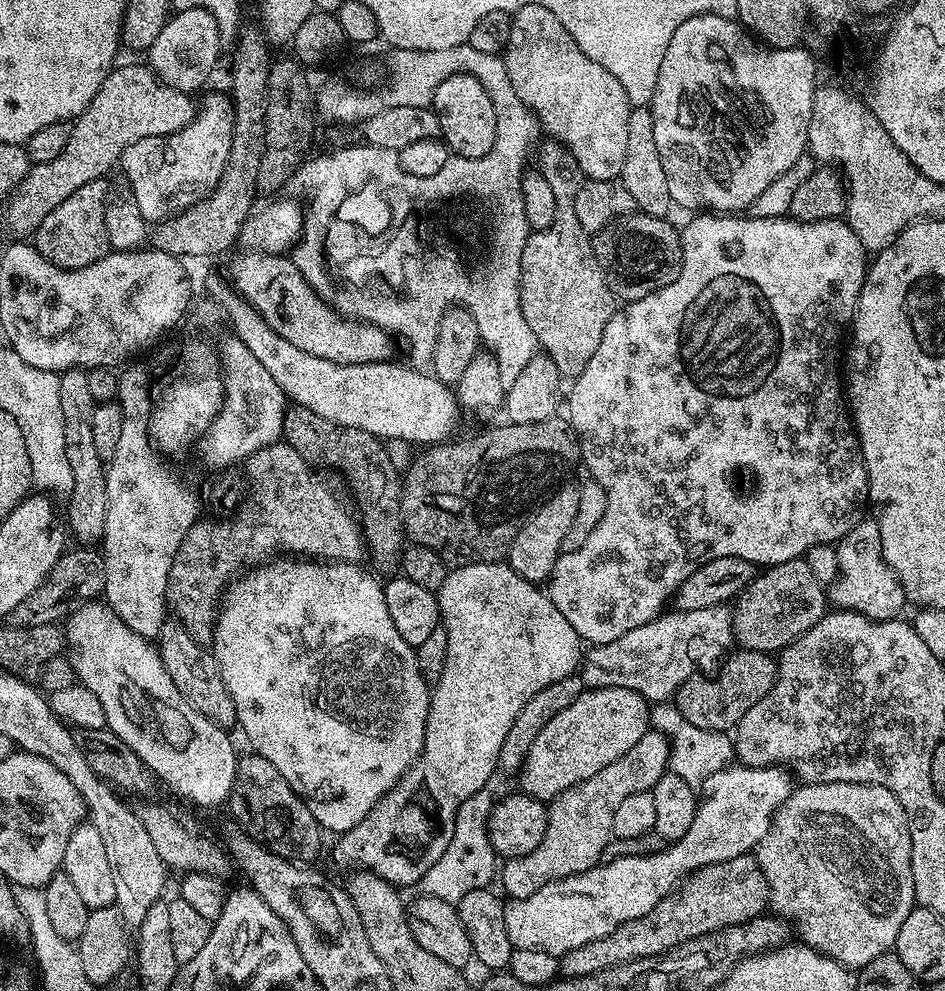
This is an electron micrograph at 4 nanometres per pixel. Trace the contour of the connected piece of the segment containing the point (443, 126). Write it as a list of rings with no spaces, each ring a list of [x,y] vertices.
[[[451,76],[438,86],[431,109],[440,123],[440,136],[451,155],[462,158],[482,158],[494,146],[496,116],[487,87],[473,76]]]

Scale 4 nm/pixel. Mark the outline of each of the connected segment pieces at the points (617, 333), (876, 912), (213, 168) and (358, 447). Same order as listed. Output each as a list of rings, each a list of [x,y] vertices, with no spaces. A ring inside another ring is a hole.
[[[696,214],[696,215],[693,215],[693,216],[696,216],[696,217],[694,217],[694,218],[693,218],[693,220],[692,220],[692,221],[690,221],[690,222],[689,222],[689,224],[688,224],[688,225],[686,225],[686,226],[685,226],[685,228],[682,228],[682,231],[681,231],[681,232],[680,232],[680,245],[681,245],[681,246],[682,246],[682,270],[681,270],[681,271],[680,271],[680,273],[679,273],[679,274],[678,274],[678,278],[674,278],[674,282],[670,282],[670,286],[662,286],[662,290],[654,290],[654,294],[646,294],[646,298],[642,298],[642,299],[641,299],[641,300],[634,300],[634,301],[631,301],[631,302],[628,302],[628,303],[625,303],[625,304],[624,304],[624,305],[623,305],[623,307],[624,307],[624,309],[622,309],[622,310],[621,310],[621,312],[620,312],[620,309],[619,309],[619,310],[616,310],[616,311],[613,311],[613,313],[612,313],[612,317],[611,317],[611,318],[610,318],[610,322],[609,322],[609,323],[608,323],[608,325],[607,325],[607,326],[606,326],[606,334],[602,334],[602,342],[600,342],[600,343],[599,343],[599,344],[598,344],[598,350],[597,350],[597,351],[596,351],[596,353],[595,353],[595,354],[594,354],[594,358],[592,358],[592,359],[591,359],[591,360],[590,360],[590,362],[589,362],[589,363],[588,363],[588,366],[587,366],[587,368],[586,368],[586,370],[584,370],[584,371],[583,371],[583,372],[582,372],[582,374],[581,374],[581,375],[580,375],[580,376],[577,376],[577,377],[575,377],[575,380],[574,380],[574,383],[573,383],[573,384],[576,384],[576,385],[574,385],[574,386],[573,386],[573,388],[572,388],[572,393],[570,393],[570,394],[569,394],[569,396],[566,396],[566,404],[567,404],[567,400],[568,400],[568,413],[566,413],[566,416],[567,416],[567,419],[568,419],[568,420],[569,420],[569,421],[570,421],[570,423],[571,423],[571,425],[572,425],[572,431],[573,431],[573,432],[575,432],[575,434],[576,434],[576,439],[577,439],[577,440],[579,440],[579,441],[580,441],[580,450],[581,450],[581,453],[582,453],[582,464],[585,464],[585,466],[586,466],[586,467],[588,467],[588,473],[587,473],[587,475],[588,475],[588,476],[589,476],[589,477],[591,477],[591,479],[593,479],[593,480],[597,480],[597,482],[599,482],[599,483],[600,483],[600,485],[601,485],[601,486],[602,486],[602,490],[606,490],[606,514],[605,514],[605,515],[604,515],[604,516],[603,516],[603,517],[602,517],[602,522],[598,522],[598,526],[597,526],[597,527],[596,527],[596,529],[595,529],[595,530],[593,530],[593,532],[592,532],[592,533],[590,533],[590,538],[586,538],[586,542],[582,542],[582,546],[578,546],[578,550],[574,550],[574,551],[573,551],[573,552],[561,552],[561,554],[560,554],[560,557],[559,557],[559,558],[558,558],[558,559],[556,559],[556,561],[555,561],[555,562],[554,562],[554,570],[553,570],[553,571],[552,571],[552,575],[551,575],[551,576],[549,576],[549,577],[548,577],[548,579],[547,579],[547,581],[546,581],[546,591],[547,591],[547,593],[548,593],[548,597],[550,597],[550,599],[551,599],[551,600],[552,600],[552,601],[553,601],[553,602],[554,602],[554,606],[558,606],[558,611],[559,611],[559,612],[560,612],[560,613],[561,613],[561,614],[562,614],[562,615],[564,615],[564,616],[565,616],[565,617],[566,617],[566,622],[570,622],[570,626],[574,626],[574,630],[575,630],[575,631],[576,631],[576,634],[577,634],[577,636],[579,636],[579,637],[580,637],[580,639],[581,639],[581,641],[584,641],[584,642],[587,642],[587,643],[588,643],[588,644],[589,644],[589,645],[592,645],[592,646],[595,646],[595,645],[598,645],[598,644],[602,644],[602,643],[604,643],[604,641],[605,641],[605,639],[606,639],[606,634],[619,634],[619,633],[622,633],[622,632],[629,632],[629,631],[630,631],[630,630],[638,630],[638,626],[646,626],[646,625],[647,625],[647,624],[648,624],[648,623],[650,623],[650,622],[651,622],[651,620],[659,620],[659,619],[660,619],[660,618],[661,618],[661,616],[662,616],[662,613],[663,613],[663,612],[664,612],[664,611],[665,611],[665,609],[663,609],[663,608],[664,608],[664,607],[666,607],[666,606],[667,606],[667,604],[668,604],[668,599],[669,599],[669,600],[670,600],[670,601],[671,601],[671,600],[672,600],[672,599],[673,599],[673,597],[675,597],[675,594],[676,594],[676,592],[677,592],[677,591],[678,591],[678,590],[679,590],[679,588],[680,588],[680,587],[681,587],[681,586],[682,586],[682,584],[683,584],[683,583],[684,583],[684,582],[686,582],[686,580],[687,580],[687,579],[688,579],[688,578],[690,578],[690,574],[694,574],[694,570],[698,570],[698,569],[699,569],[699,568],[701,568],[701,567],[702,567],[702,565],[704,565],[704,564],[705,564],[705,563],[706,563],[706,562],[710,562],[710,561],[711,561],[711,560],[713,560],[713,559],[714,559],[714,558],[742,558],[742,559],[743,559],[743,560],[749,560],[749,561],[751,561],[751,563],[752,563],[752,564],[755,564],[755,565],[757,565],[757,566],[771,566],[771,565],[774,565],[774,564],[781,564],[781,563],[782,563],[782,562],[790,562],[790,561],[791,561],[791,560],[798,560],[798,559],[801,559],[801,557],[803,557],[803,556],[804,556],[804,555],[805,555],[805,552],[806,552],[806,551],[807,551],[807,550],[809,550],[809,548],[810,548],[810,547],[814,547],[814,545],[816,545],[816,544],[833,544],[833,545],[835,545],[835,544],[836,544],[836,543],[837,543],[837,542],[839,542],[839,541],[841,541],[841,540],[843,540],[843,538],[844,538],[844,535],[846,535],[846,534],[847,534],[847,533],[848,533],[848,532],[849,532],[849,531],[850,531],[850,529],[851,529],[851,528],[853,528],[853,526],[854,526],[854,525],[855,525],[855,524],[859,524],[859,523],[860,523],[860,521],[861,521],[861,520],[863,520],[863,519],[865,519],[865,516],[866,516],[866,512],[864,512],[864,507],[866,507],[866,506],[867,506],[867,507],[869,507],[869,504],[870,504],[870,501],[869,501],[869,499],[868,499],[868,471],[867,471],[867,470],[866,470],[866,466],[865,466],[865,465],[864,465],[864,455],[863,455],[863,454],[862,454],[862,450],[861,450],[861,449],[860,449],[860,439],[858,439],[858,438],[857,438],[857,437],[856,437],[856,429],[855,429],[855,427],[854,427],[854,421],[853,421],[853,419],[852,419],[852,417],[851,417],[851,415],[850,415],[850,408],[849,408],[849,405],[848,405],[848,404],[847,404],[847,403],[846,403],[846,388],[845,388],[845,385],[844,385],[844,384],[843,384],[843,383],[842,383],[842,345],[843,345],[843,344],[844,344],[844,343],[845,343],[845,340],[846,340],[846,333],[847,333],[847,332],[848,332],[848,331],[849,331],[849,328],[850,328],[850,325],[851,325],[851,322],[852,322],[852,319],[854,319],[854,317],[855,317],[855,316],[856,316],[856,307],[857,307],[857,306],[858,306],[858,298],[859,298],[859,297],[860,297],[860,291],[861,291],[861,290],[862,290],[862,286],[863,286],[863,285],[864,285],[864,277],[865,277],[865,276],[867,276],[867,275],[868,275],[868,266],[869,266],[869,263],[870,263],[870,256],[869,256],[869,253],[868,253],[868,252],[867,252],[867,251],[866,251],[866,249],[865,249],[865,246],[864,246],[864,243],[863,243],[863,242],[862,242],[862,241],[860,241],[860,239],[859,239],[859,238],[858,238],[858,234],[854,234],[854,230],[853,230],[853,229],[852,229],[852,228],[851,228],[851,226],[849,226],[849,224],[848,224],[848,221],[847,221],[847,219],[844,219],[844,218],[837,218],[837,219],[834,219],[834,220],[815,220],[815,221],[814,221],[814,222],[806,222],[806,221],[805,221],[805,220],[793,220],[793,219],[792,219],[792,217],[791,217],[791,216],[789,216],[789,215],[786,215],[786,216],[771,216],[771,217],[770,217],[770,218],[758,218],[758,217],[757,217],[757,216],[753,216],[753,215],[751,215],[751,214]],[[732,468],[749,468],[749,470],[750,470],[750,471],[752,471],[752,472],[753,472],[753,474],[754,474],[754,475],[756,475],[756,476],[757,476],[757,478],[758,478],[758,479],[760,479],[760,496],[748,496],[748,497],[744,497],[744,496],[736,496],[736,492],[735,492],[735,490],[734,490],[734,489],[732,489],[732,476],[731,476],[731,472],[732,472]],[[624,548],[630,548],[630,550],[632,550],[632,552],[628,552],[628,554],[624,554]],[[608,552],[620,552],[620,554],[624,554],[624,556],[622,556],[622,558],[620,558],[620,560],[614,560],[614,558],[612,558],[612,556],[610,556],[610,554],[608,554]]]
[[[834,782],[833,784],[804,784],[797,787],[786,802],[776,811],[772,818],[772,825],[762,838],[762,842],[755,848],[754,855],[762,874],[768,883],[768,902],[771,911],[779,919],[787,922],[801,936],[803,943],[814,952],[820,952],[828,956],[834,962],[838,962],[849,970],[865,968],[874,958],[881,956],[883,952],[893,951],[896,947],[898,932],[902,930],[902,924],[911,914],[912,909],[917,907],[916,895],[914,894],[914,878],[910,870],[910,830],[908,819],[894,794],[877,784],[851,784],[850,782]]]
[[[216,92],[182,130],[165,136],[142,138],[131,144],[120,158],[123,179],[138,198],[145,222],[159,222],[192,207],[211,193],[224,177],[224,167],[232,153],[232,133],[236,131],[234,104],[227,95]]]
[[[299,406],[293,407],[287,413],[286,436],[289,441],[295,443],[297,450],[309,464],[329,464],[344,475],[344,480],[360,507],[358,520],[362,525],[367,555],[370,560],[372,556],[373,562],[376,563],[375,571],[395,573],[401,567],[402,553],[406,547],[404,526],[400,518],[402,476],[391,464],[381,437],[371,436],[357,428],[326,422],[326,418]]]

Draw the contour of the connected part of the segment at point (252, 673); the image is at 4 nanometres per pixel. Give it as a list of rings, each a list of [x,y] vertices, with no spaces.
[[[284,558],[273,564],[265,563],[256,566],[253,572],[237,575],[229,583],[222,603],[216,614],[216,629],[212,635],[210,651],[216,657],[222,670],[222,682],[226,682],[226,690],[230,690],[230,698],[234,698],[234,710],[238,727],[246,734],[247,747],[257,752],[266,762],[278,766],[278,774],[290,782],[290,786],[306,802],[310,814],[320,824],[321,829],[328,828],[335,834],[349,832],[380,801],[381,795],[406,774],[406,770],[420,757],[426,734],[428,721],[428,702],[430,685],[422,678],[416,661],[416,649],[411,648],[398,634],[394,621],[390,619],[390,610],[386,610],[384,584],[376,581],[371,571],[360,568],[356,562],[317,562],[312,558]]]

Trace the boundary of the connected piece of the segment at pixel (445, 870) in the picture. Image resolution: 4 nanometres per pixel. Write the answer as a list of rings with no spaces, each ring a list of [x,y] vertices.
[[[485,790],[466,798],[456,815],[454,838],[450,838],[450,846],[446,846],[446,854],[426,870],[420,879],[418,888],[423,895],[459,902],[470,890],[489,887],[498,872],[498,857],[492,849],[490,821],[494,796]]]

